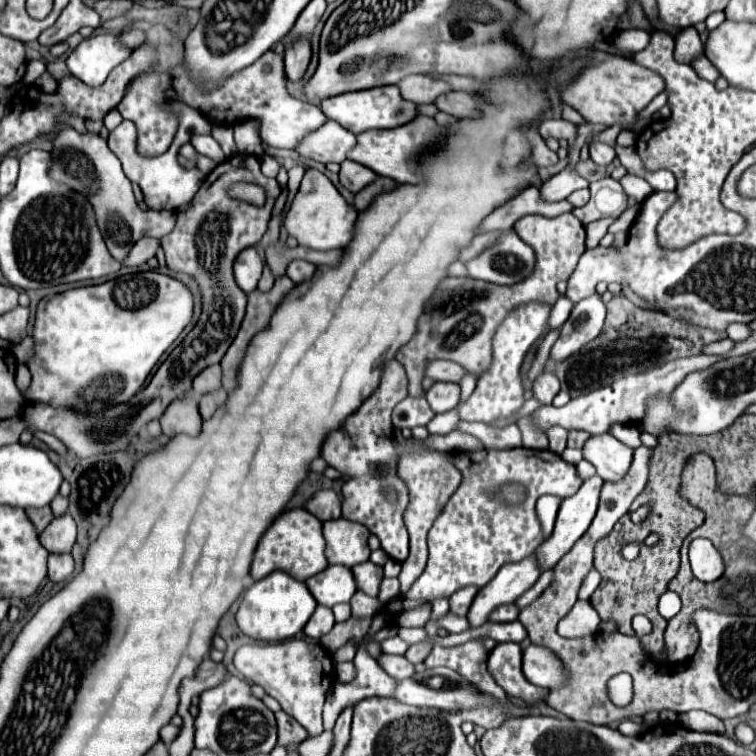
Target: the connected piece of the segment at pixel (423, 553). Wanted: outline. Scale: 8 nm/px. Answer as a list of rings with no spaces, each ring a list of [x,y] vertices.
[[[430,451],[430,453],[422,453],[422,455],[406,455],[398,467],[400,477],[406,481],[406,485],[410,487],[410,507],[406,509],[406,527],[410,533],[410,555],[406,559],[406,567],[402,567],[400,573],[400,589],[402,595],[410,589],[410,585],[422,575],[426,561],[428,561],[428,547],[426,547],[426,535],[430,531],[432,521],[436,519],[436,515],[442,511],[444,503],[448,501],[448,497],[458,489],[458,485],[462,483],[462,473],[452,465],[446,463],[446,459],[442,457],[442,453],[438,451]]]

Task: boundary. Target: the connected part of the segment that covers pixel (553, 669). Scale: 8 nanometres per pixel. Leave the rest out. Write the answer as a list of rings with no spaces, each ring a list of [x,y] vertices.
[[[528,645],[524,649],[522,671],[534,685],[556,689],[560,683],[568,683],[568,673],[558,655],[544,645]]]

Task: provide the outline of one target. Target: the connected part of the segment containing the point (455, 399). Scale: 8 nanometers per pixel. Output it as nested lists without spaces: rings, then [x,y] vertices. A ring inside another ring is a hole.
[[[434,383],[426,391],[426,399],[434,413],[450,411],[460,403],[460,385],[458,383]]]

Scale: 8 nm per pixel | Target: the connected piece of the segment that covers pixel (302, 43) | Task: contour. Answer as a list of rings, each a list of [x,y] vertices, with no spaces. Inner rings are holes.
[[[294,39],[288,43],[286,53],[284,53],[284,63],[286,63],[286,75],[290,81],[300,81],[304,77],[304,71],[310,63],[310,41],[308,39]]]

